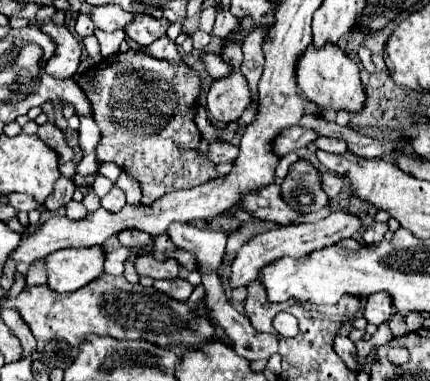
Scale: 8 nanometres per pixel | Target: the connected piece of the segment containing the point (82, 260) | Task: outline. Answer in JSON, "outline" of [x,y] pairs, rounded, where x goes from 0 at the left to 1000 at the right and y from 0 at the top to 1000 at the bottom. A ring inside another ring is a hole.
{"outline":[[[151,651],[109,672],[109,745],[128,766],[165,766],[240,719],[244,651]]]}

